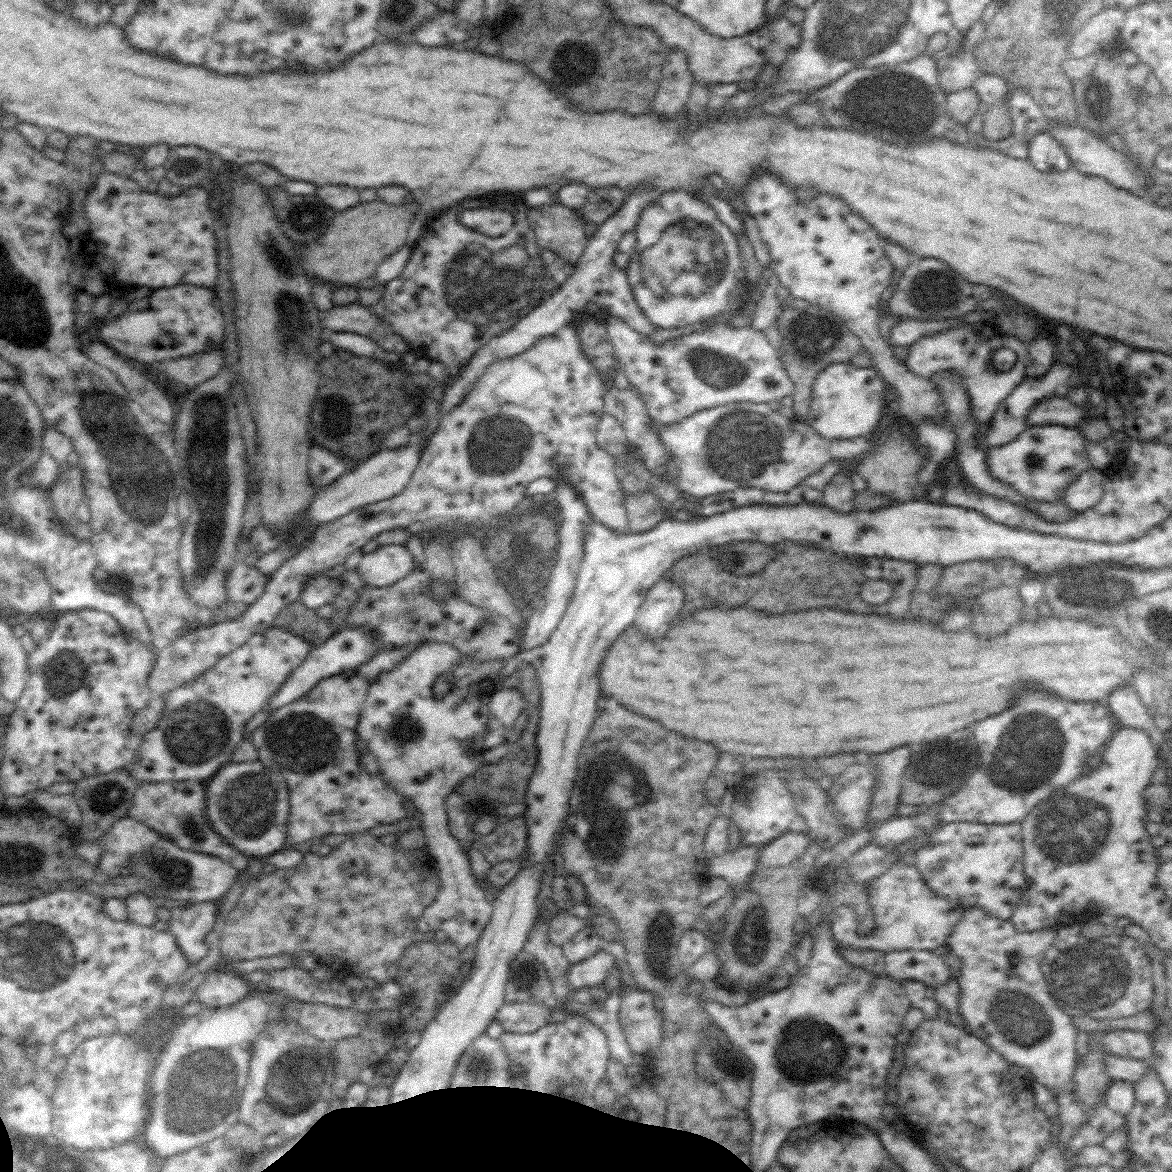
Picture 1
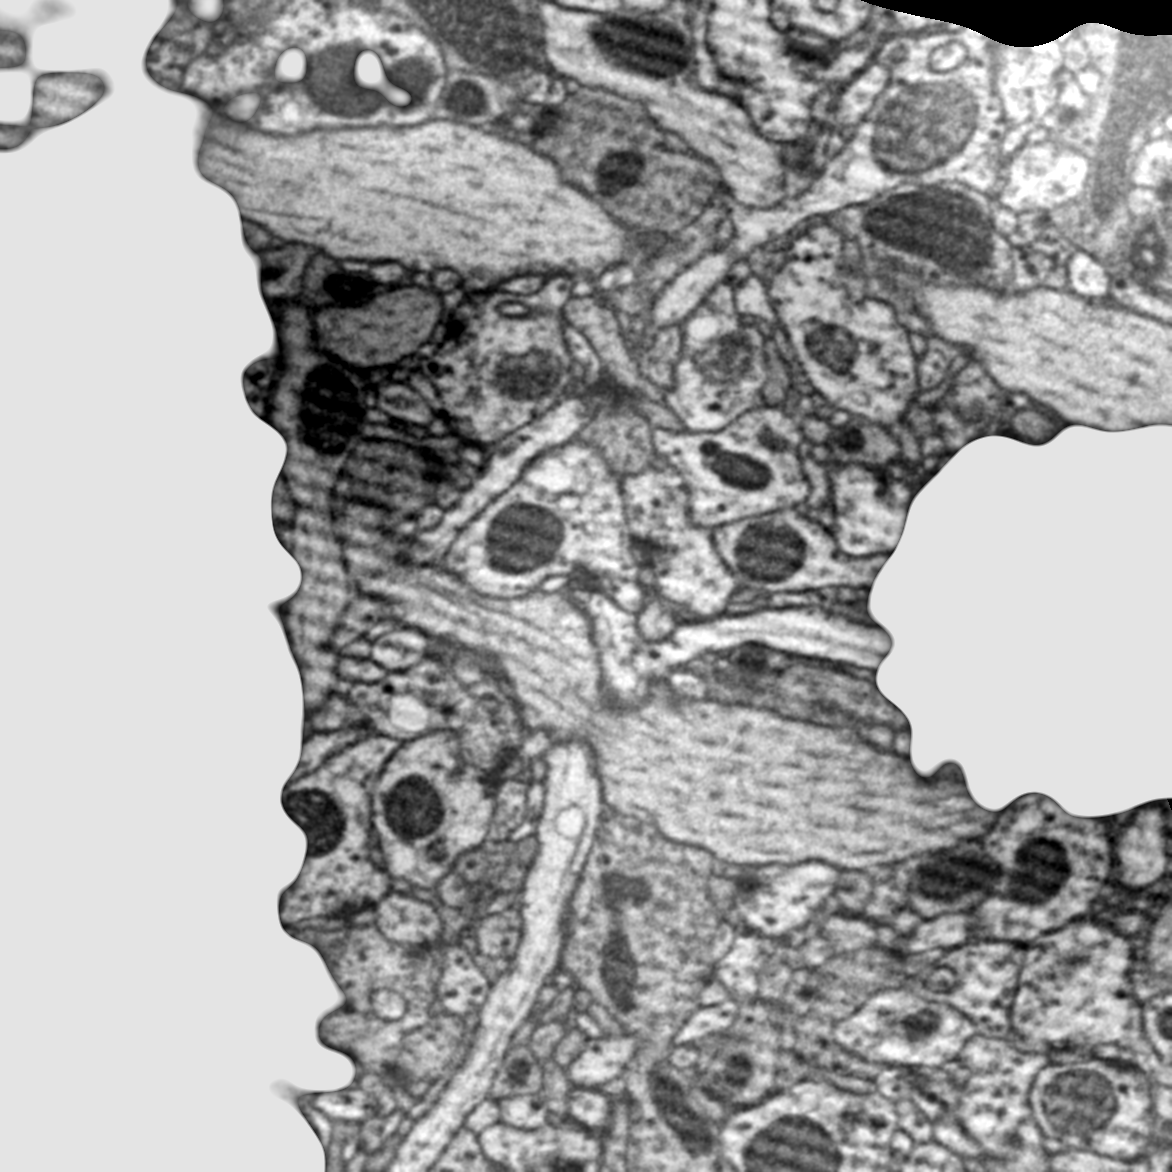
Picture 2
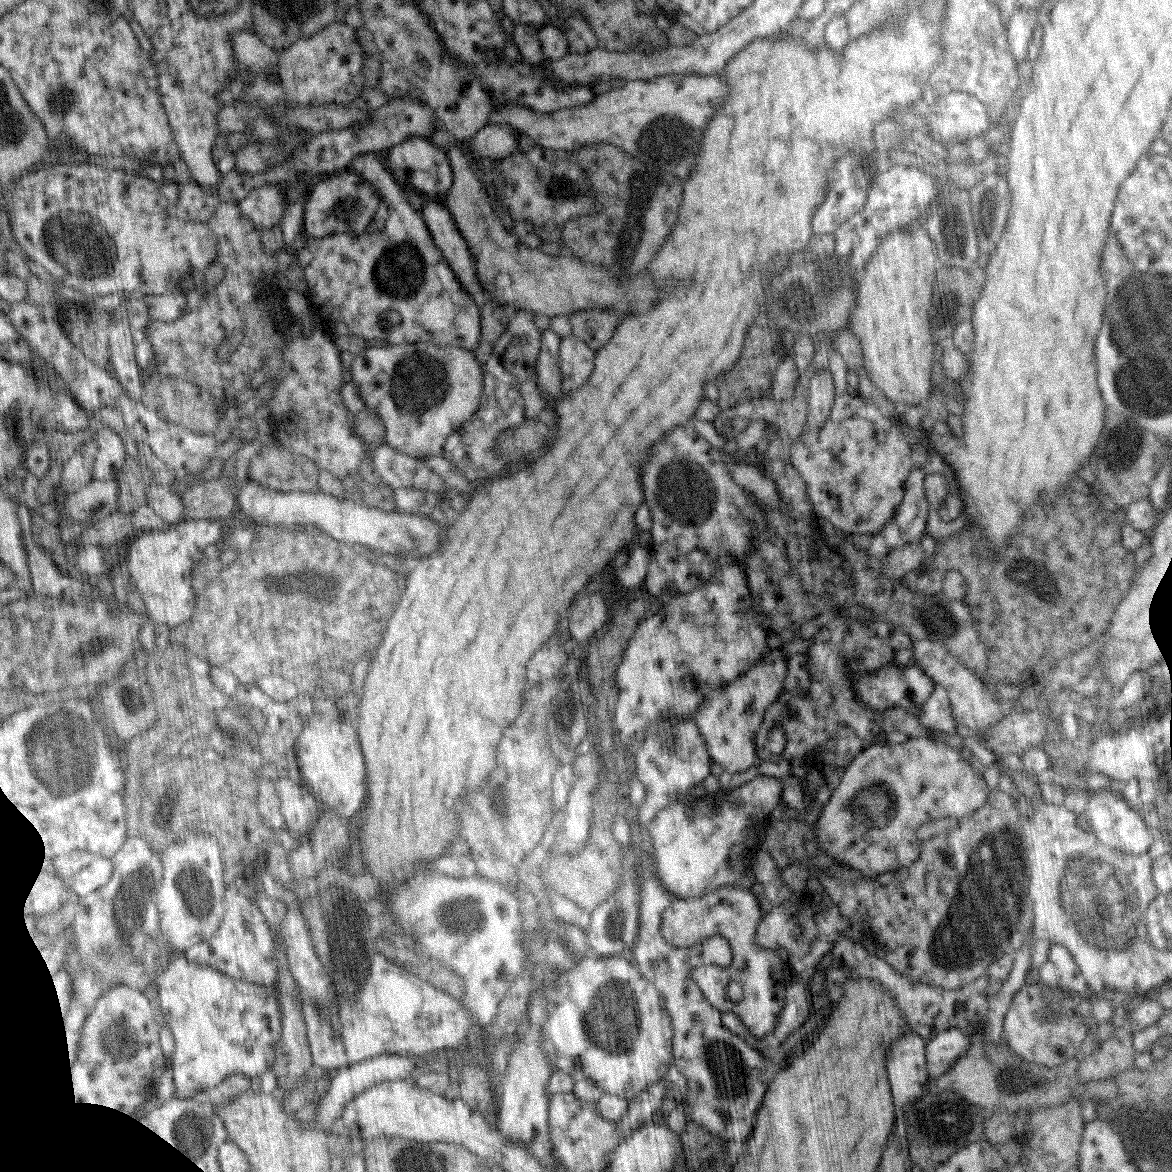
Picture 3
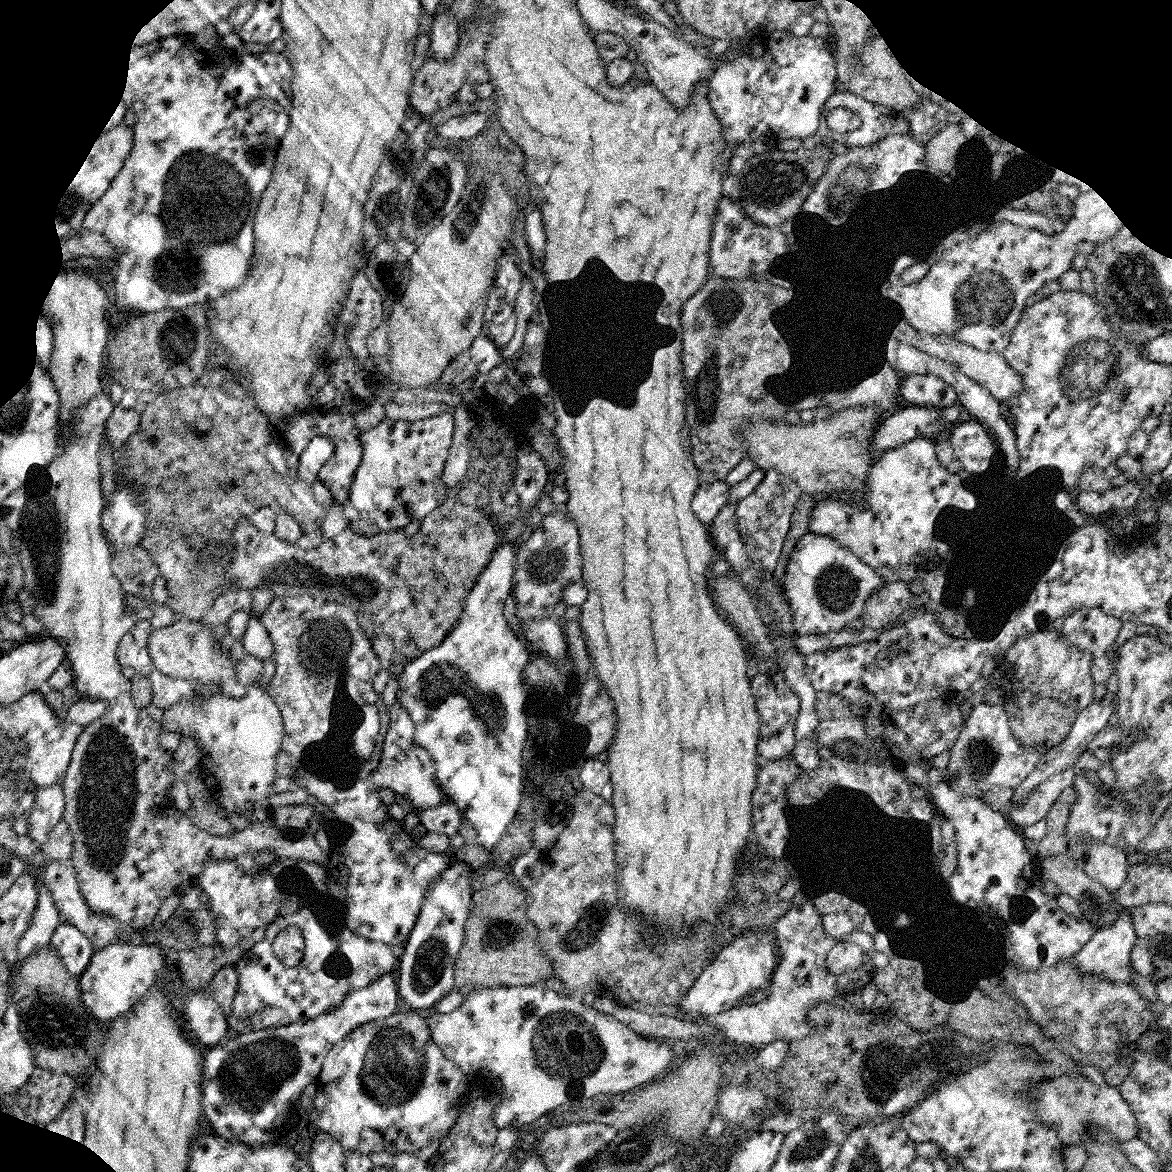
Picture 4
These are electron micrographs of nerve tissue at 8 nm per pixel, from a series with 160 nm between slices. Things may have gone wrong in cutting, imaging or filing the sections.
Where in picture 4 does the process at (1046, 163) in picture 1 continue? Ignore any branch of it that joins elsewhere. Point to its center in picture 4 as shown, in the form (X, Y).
(78, 954)

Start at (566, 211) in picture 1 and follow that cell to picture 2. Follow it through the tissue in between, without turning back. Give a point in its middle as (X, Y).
(597, 323)

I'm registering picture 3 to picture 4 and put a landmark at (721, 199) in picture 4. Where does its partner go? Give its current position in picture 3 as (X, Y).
(690, 84)

